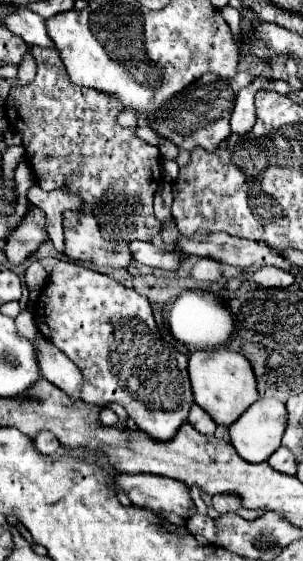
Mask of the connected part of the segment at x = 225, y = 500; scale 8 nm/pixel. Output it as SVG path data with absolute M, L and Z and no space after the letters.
M220 493L212 497L212 507L218 513L228 513L228 511L238 511L242 509L242 501L240 497L236 497L234 493Z

